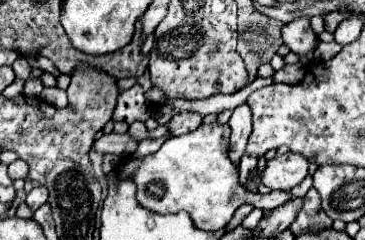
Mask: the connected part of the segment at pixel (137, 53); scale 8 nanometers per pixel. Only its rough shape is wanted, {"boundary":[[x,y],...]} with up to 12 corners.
{"boundary":[[137,21],[125,49],[95,57],[93,65],[117,79],[139,77],[147,67],[141,57]]}

